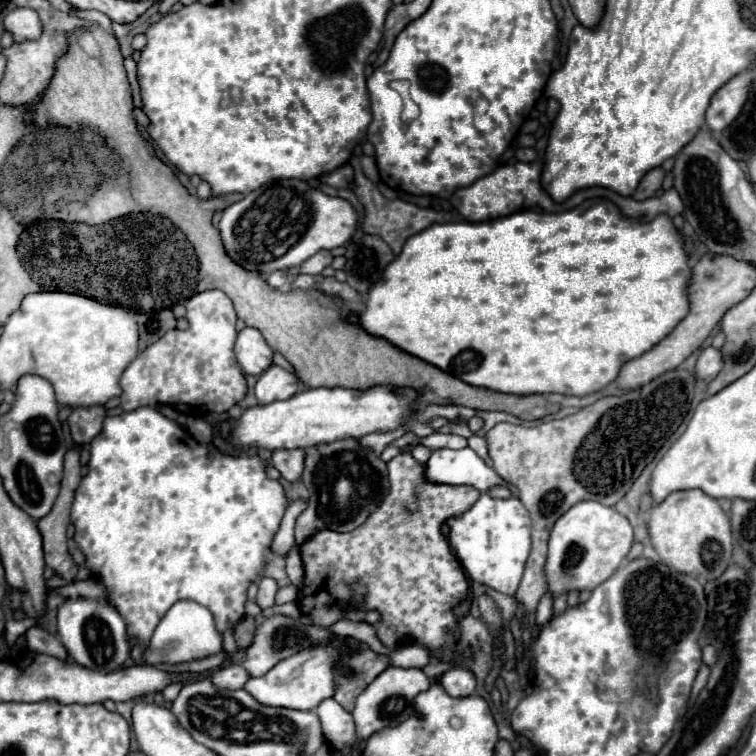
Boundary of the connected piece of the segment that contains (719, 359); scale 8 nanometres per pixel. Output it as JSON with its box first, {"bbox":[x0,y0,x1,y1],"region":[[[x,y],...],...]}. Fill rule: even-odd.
{"bbox":[695,346,723,382],"region":[[[709,346],[701,352],[699,360],[697,360],[697,366],[695,366],[695,376],[705,380],[705,382],[711,382],[715,378],[715,374],[719,374],[719,370],[723,368],[723,354],[721,350]]]}

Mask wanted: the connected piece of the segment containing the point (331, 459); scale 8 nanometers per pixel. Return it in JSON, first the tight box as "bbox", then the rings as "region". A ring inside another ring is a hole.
{"bbox":[295,438,389,542],"region":[[[341,438],[327,444],[317,444],[307,450],[305,456],[305,470],[303,470],[303,484],[309,490],[309,504],[301,512],[301,516],[295,522],[295,540],[305,542],[311,534],[319,530],[335,530],[335,532],[351,532],[359,528],[371,512],[383,502],[383,498],[389,494],[389,474],[387,474],[387,462],[383,462],[371,448],[363,446],[357,438]]]}

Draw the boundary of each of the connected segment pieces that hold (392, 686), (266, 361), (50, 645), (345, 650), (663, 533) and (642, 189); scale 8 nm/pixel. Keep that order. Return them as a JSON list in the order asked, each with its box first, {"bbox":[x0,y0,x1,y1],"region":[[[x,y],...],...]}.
[{"bbox":[353,666,431,742],"region":[[[389,666],[387,670],[383,670],[383,674],[379,674],[379,678],[375,678],[371,682],[371,686],[367,686],[367,690],[363,690],[363,694],[355,702],[353,720],[355,720],[359,742],[367,740],[373,732],[377,732],[385,726],[395,726],[395,724],[403,722],[405,718],[409,718],[413,714],[415,696],[419,692],[425,692],[429,686],[431,686],[429,678],[419,668],[405,670],[405,668]]]},{"bbox":[235,328,273,376],"region":[[[243,328],[235,342],[235,356],[245,374],[259,376],[271,366],[273,350],[267,346],[263,334],[257,328]]]},{"bbox":[25,626,67,660],"region":[[[31,626],[25,632],[25,638],[27,638],[29,650],[33,650],[33,652],[43,652],[43,654],[55,656],[59,660],[65,660],[67,658],[67,650],[59,642],[59,638],[53,636],[53,634],[49,634],[47,630],[43,630],[39,626]]]},{"bbox":[245,638,359,710],"region":[[[333,638],[325,644],[317,644],[311,648],[303,648],[291,658],[281,660],[277,666],[273,666],[265,676],[261,678],[249,678],[245,682],[245,690],[261,704],[265,706],[283,706],[283,708],[295,708],[295,710],[315,710],[323,700],[333,698],[335,694],[335,662],[343,654],[353,654],[357,650],[359,642],[353,642],[349,638]]]},{"bbox":[649,490,733,582],"region":[[[703,490],[673,492],[661,504],[653,506],[649,518],[649,536],[661,562],[673,570],[679,570],[681,574],[699,576],[711,582],[719,578],[719,574],[723,574],[733,562],[731,520],[721,510],[719,502],[707,496]]]},{"bbox":[633,168,665,200],"region":[[[653,168],[653,170],[649,170],[649,172],[645,174],[645,178],[641,180],[641,184],[637,186],[633,198],[635,198],[635,200],[647,200],[647,198],[651,198],[651,196],[661,188],[663,178],[665,178],[665,170],[663,170],[663,168]]]}]

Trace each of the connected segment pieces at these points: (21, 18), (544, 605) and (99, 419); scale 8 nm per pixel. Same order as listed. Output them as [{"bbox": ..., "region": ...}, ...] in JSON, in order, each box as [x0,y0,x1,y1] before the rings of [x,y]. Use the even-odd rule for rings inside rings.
[{"bbox":[5,8,43,42],"region":[[[15,8],[13,12],[9,12],[9,16],[5,18],[5,28],[13,32],[15,42],[25,42],[31,38],[39,38],[39,34],[43,34],[41,18],[31,8]]]},{"bbox":[535,594,553,628],"region":[[[545,594],[537,606],[537,612],[535,612],[535,622],[539,628],[543,628],[553,616],[553,600],[551,600],[551,594]]]},{"bbox":[69,406,107,446],"region":[[[89,406],[89,408],[75,408],[73,414],[69,416],[69,426],[73,428],[71,436],[75,440],[75,444],[83,446],[89,444],[95,434],[99,434],[99,430],[103,428],[103,418],[105,418],[107,410],[105,406]]]}]

